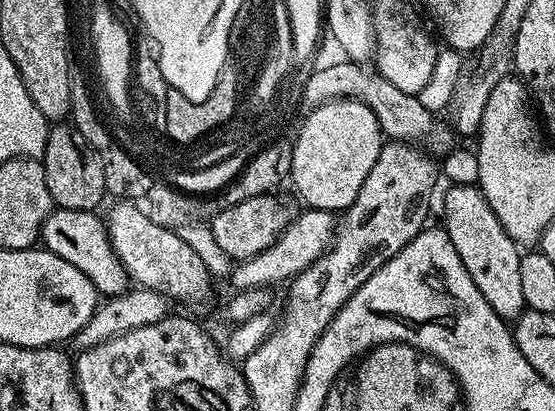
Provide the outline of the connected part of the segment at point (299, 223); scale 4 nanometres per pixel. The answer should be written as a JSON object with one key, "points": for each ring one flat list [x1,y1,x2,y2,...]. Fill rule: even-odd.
{"points":[[305,209,301,214,296,214,292,221,289,222,288,227,281,233,279,239,271,245,268,249,260,252,259,255,249,257,243,262,238,262,230,272,229,281,235,285,236,290,257,288,257,287,271,287,273,283,281,281,288,282,303,272,311,263,315,262,329,249,332,244,333,235,336,233,336,216,327,212,325,209]]}

